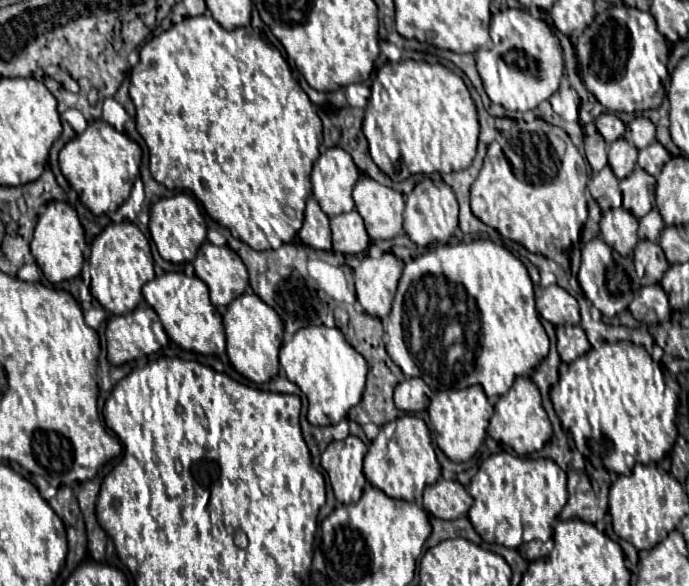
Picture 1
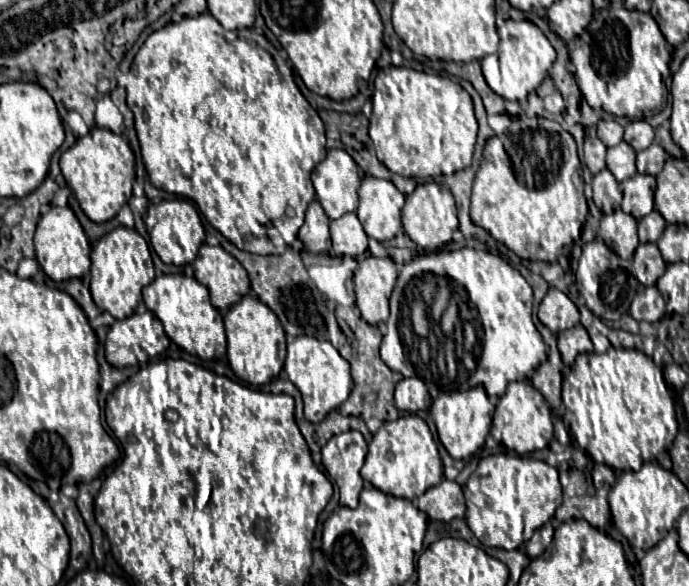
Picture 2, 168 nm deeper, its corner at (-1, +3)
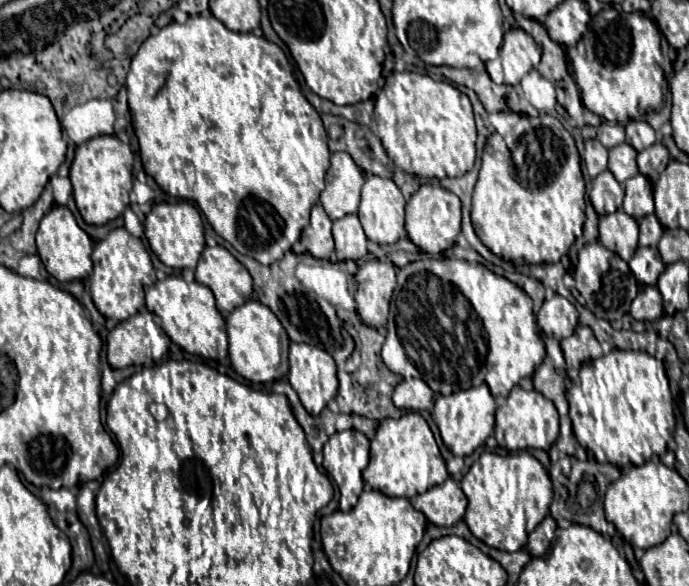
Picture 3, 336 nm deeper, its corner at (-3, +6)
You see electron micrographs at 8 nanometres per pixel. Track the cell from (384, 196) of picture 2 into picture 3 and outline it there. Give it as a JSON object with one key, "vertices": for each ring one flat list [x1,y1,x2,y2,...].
{"vertices":[[366,177,358,217,370,241,380,245,396,243,406,233,404,207,406,201,392,179]]}

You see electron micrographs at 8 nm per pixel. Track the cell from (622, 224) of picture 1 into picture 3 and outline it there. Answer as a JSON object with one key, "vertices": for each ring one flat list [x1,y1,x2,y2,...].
{"vertices":[[622,209,600,217,600,243,630,261,638,249,638,223]]}

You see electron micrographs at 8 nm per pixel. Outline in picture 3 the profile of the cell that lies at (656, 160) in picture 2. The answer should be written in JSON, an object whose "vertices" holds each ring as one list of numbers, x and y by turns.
{"vertices":[[654,143,638,153,638,171,650,181,656,181,664,171,664,167,668,165,668,161,670,161,668,149,662,143]]}

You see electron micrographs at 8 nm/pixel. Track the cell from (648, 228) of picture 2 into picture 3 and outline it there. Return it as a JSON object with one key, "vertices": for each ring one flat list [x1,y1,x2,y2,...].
{"vertices":[[646,215,640,219,640,245,642,247,656,247,656,243,662,237,662,225,656,219,656,215]]}

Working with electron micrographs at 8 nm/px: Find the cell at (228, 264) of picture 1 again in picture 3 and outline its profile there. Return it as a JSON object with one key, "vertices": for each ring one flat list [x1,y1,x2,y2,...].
{"vertices":[[204,247,196,267,196,281,206,285,214,297,220,313,230,313,252,295,252,277,224,247]]}

